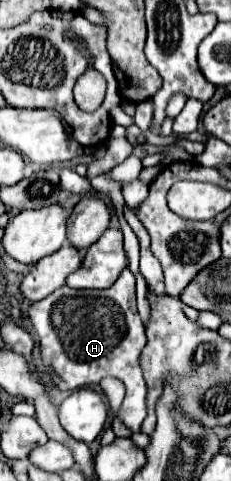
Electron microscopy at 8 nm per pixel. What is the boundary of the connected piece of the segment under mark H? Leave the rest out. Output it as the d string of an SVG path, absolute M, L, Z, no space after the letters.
M125 267L125 271L121 271L119 279L109 287L109 289L71 289L71 287L61 287L57 291L53 291L49 297L33 303L29 307L29 319L31 325L39 337L39 349L41 349L41 359L43 365L49 367L53 373L59 375L59 379L63 383L57 383L59 389L81 389L81 387L93 387L99 385L99 381L103 377L117 377L119 381L123 381L127 393L119 411L119 417L123 419L123 423L133 431L141 431L141 423L143 417L147 415L145 411L145 395L147 395L147 385L143 381L143 373L139 369L139 353L143 351L145 345L145 327L143 321L137 313L137 301L135 301L135 277L129 271L129 267Z

